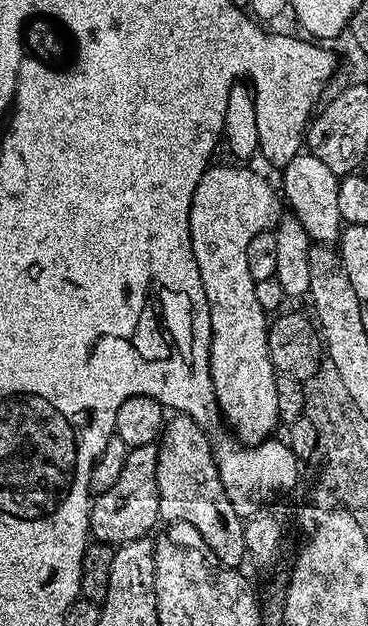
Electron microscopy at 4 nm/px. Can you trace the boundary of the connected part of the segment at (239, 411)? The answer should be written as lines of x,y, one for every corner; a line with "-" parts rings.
210,166
195,186
189,215
191,246
195,250
195,262
199,262
199,278
203,278
203,290
207,294
207,306
211,314
209,365
213,399
224,423
226,420
233,427
232,435
246,446
270,439
279,425
279,401
275,394
278,373
273,371
267,350
267,313
260,308
255,296
257,281
251,278
251,270
247,270
247,245
251,243
251,238
260,232
270,231
283,215
283,200
278,189
274,188
259,173
249,168

